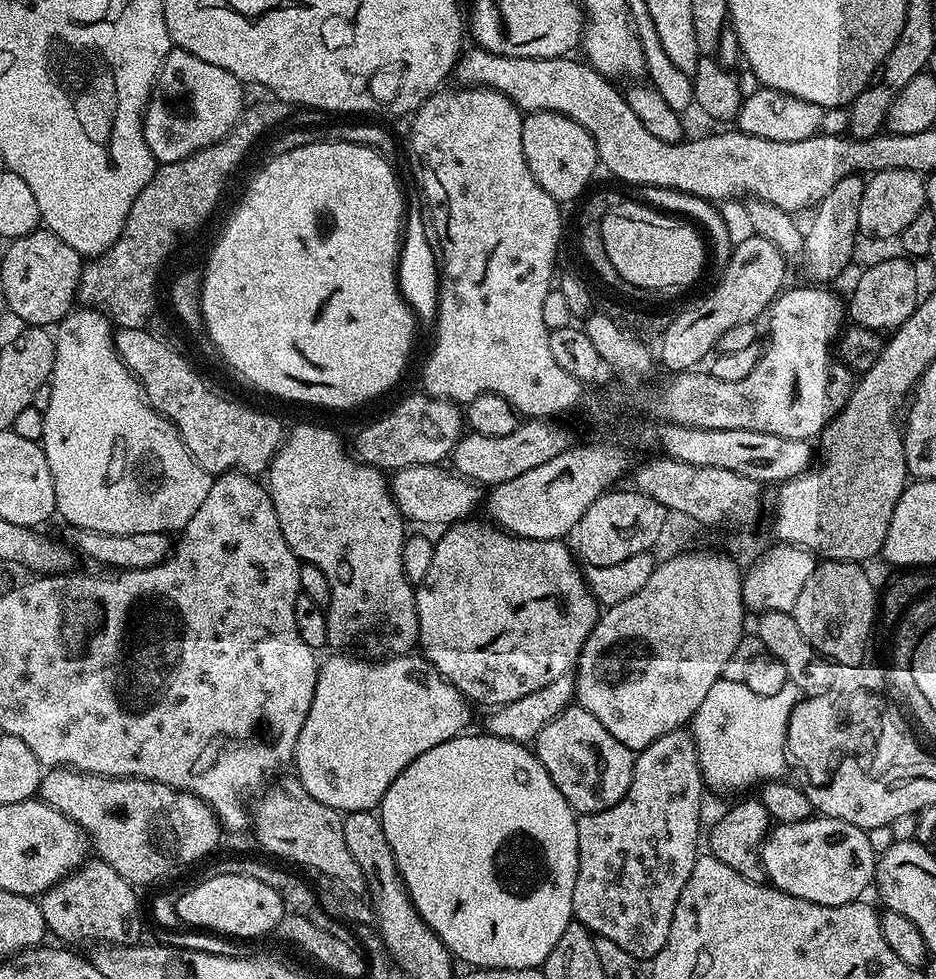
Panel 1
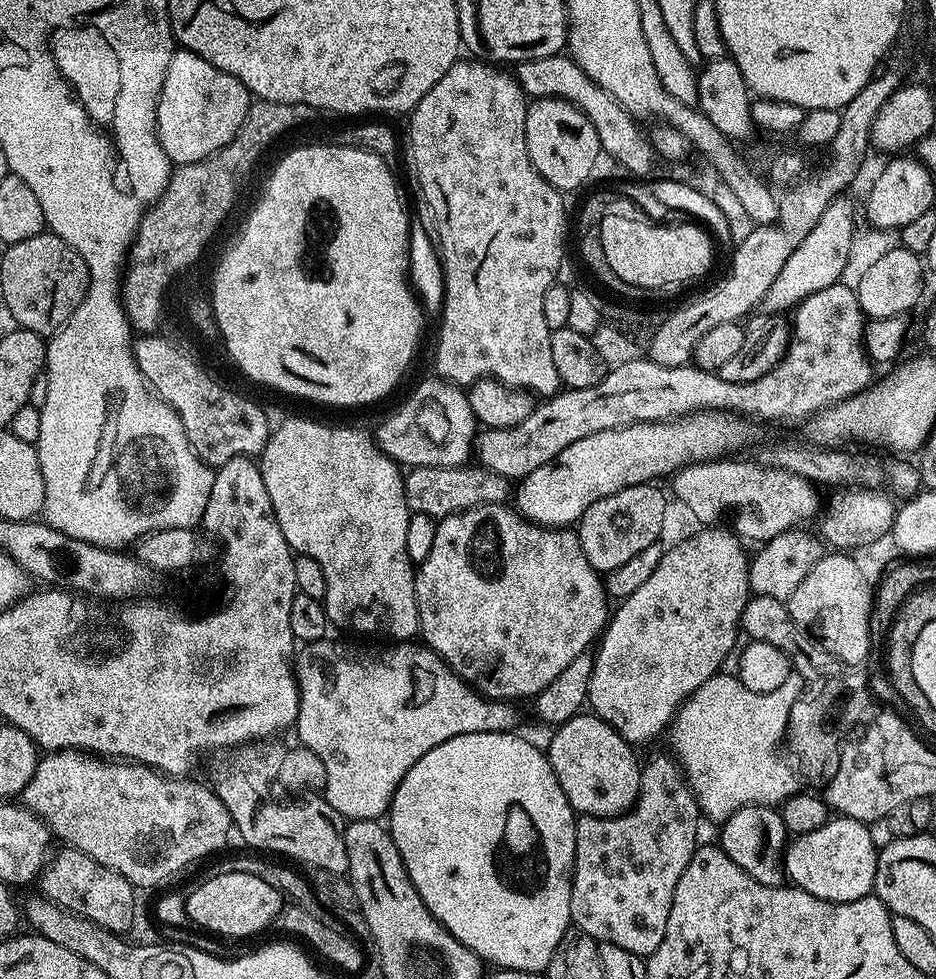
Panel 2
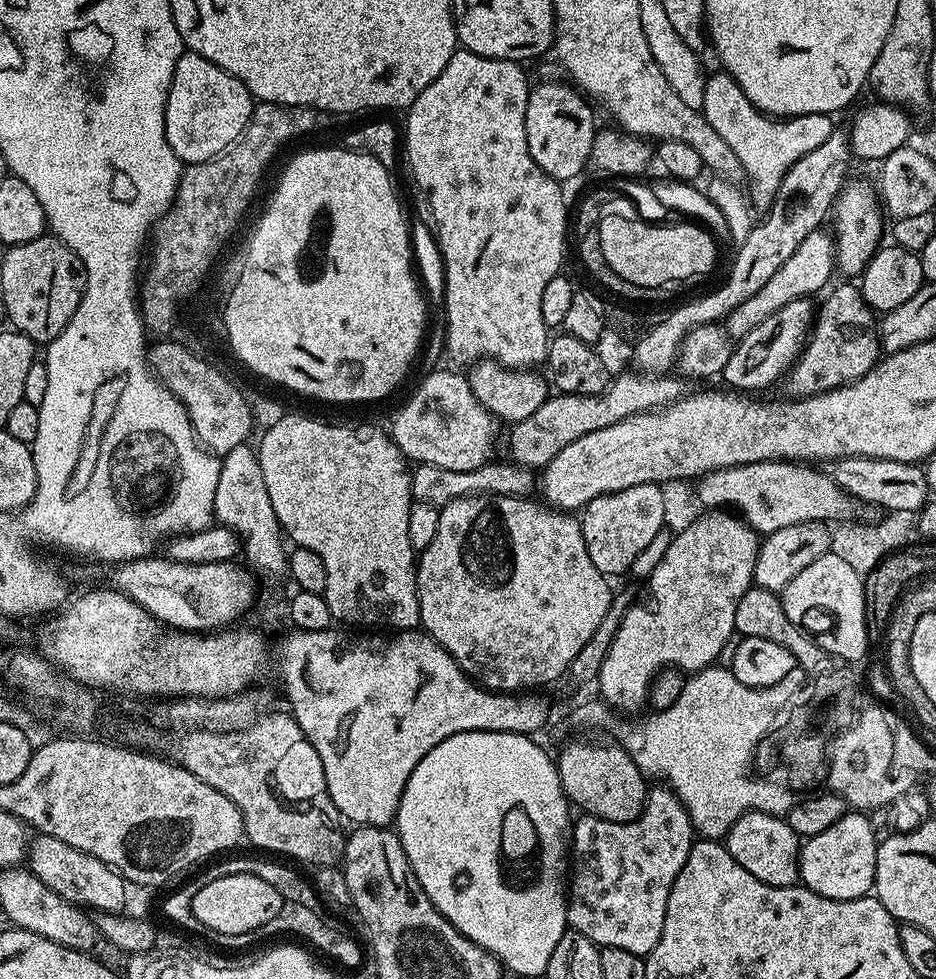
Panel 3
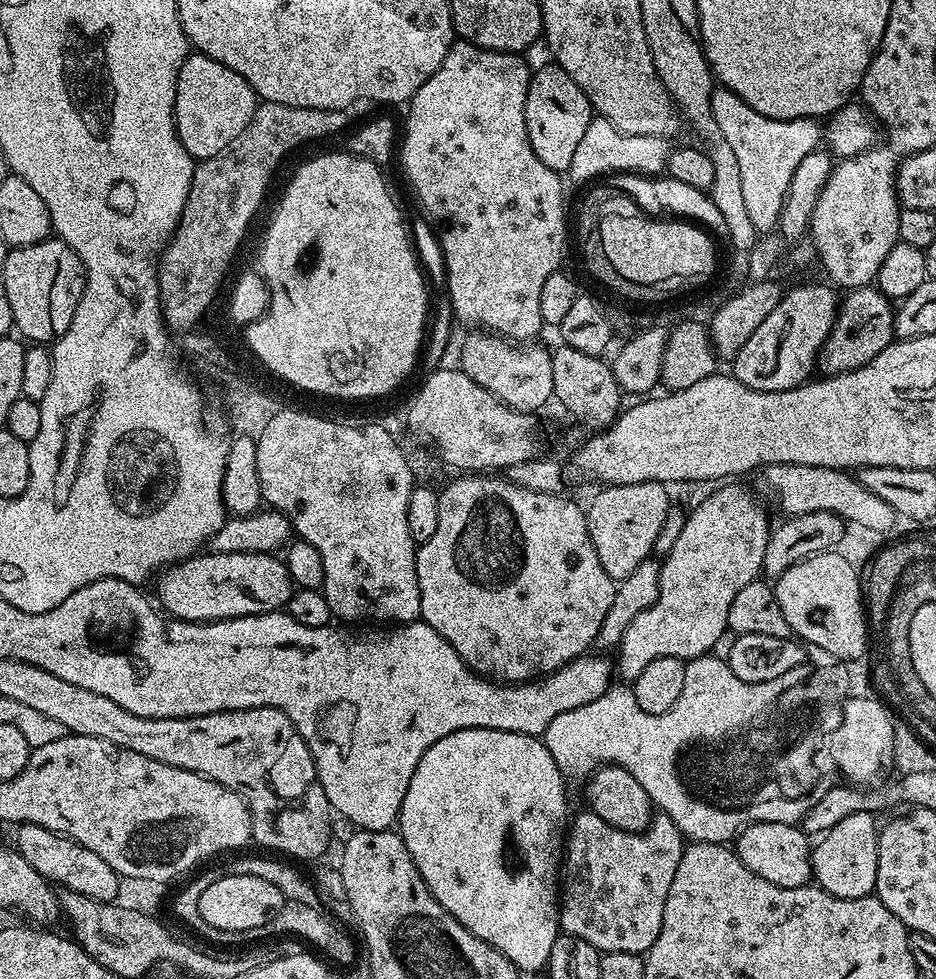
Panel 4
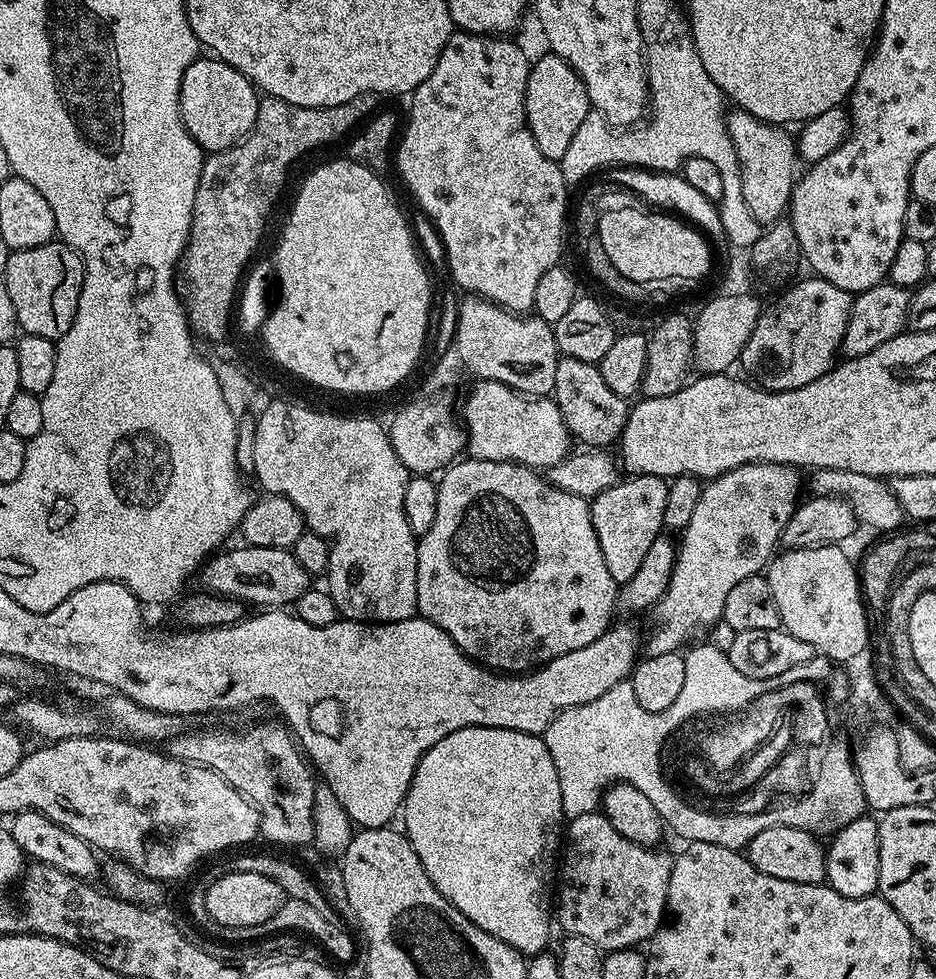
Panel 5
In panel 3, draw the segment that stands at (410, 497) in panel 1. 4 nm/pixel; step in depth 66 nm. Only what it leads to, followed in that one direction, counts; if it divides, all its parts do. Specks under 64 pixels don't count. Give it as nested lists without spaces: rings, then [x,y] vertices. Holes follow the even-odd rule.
[[[511,462],[496,463],[483,464],[478,466],[478,470],[442,470],[442,466],[417,463],[411,469],[413,501],[441,509],[445,504],[467,496],[522,496],[528,498],[537,491],[538,476],[533,469]]]

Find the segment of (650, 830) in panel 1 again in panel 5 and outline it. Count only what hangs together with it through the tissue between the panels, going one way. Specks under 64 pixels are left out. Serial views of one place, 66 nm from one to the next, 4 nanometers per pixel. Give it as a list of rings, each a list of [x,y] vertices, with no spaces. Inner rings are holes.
[[[574,816],[566,824],[562,863],[558,868],[558,903],[554,908],[559,927],[561,924],[567,935],[586,938],[586,942],[605,953],[643,945],[656,935],[666,919],[673,857],[656,848],[644,848],[622,838],[622,834],[606,822],[584,823],[588,823],[585,817]]]

